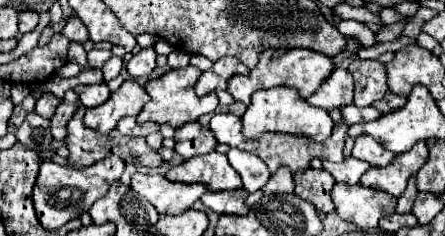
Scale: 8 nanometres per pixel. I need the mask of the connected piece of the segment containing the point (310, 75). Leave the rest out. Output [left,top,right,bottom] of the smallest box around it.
[227,50,333,104]

